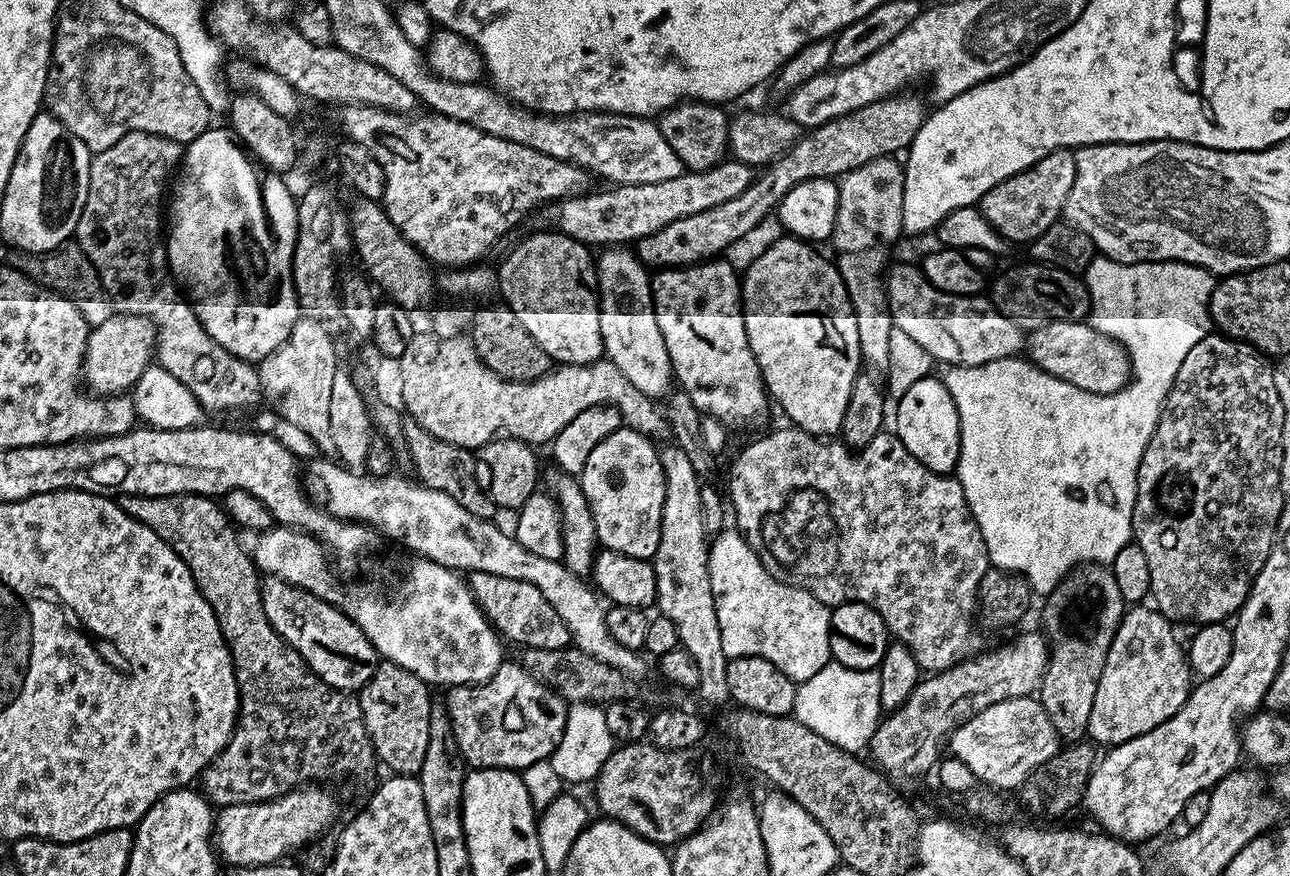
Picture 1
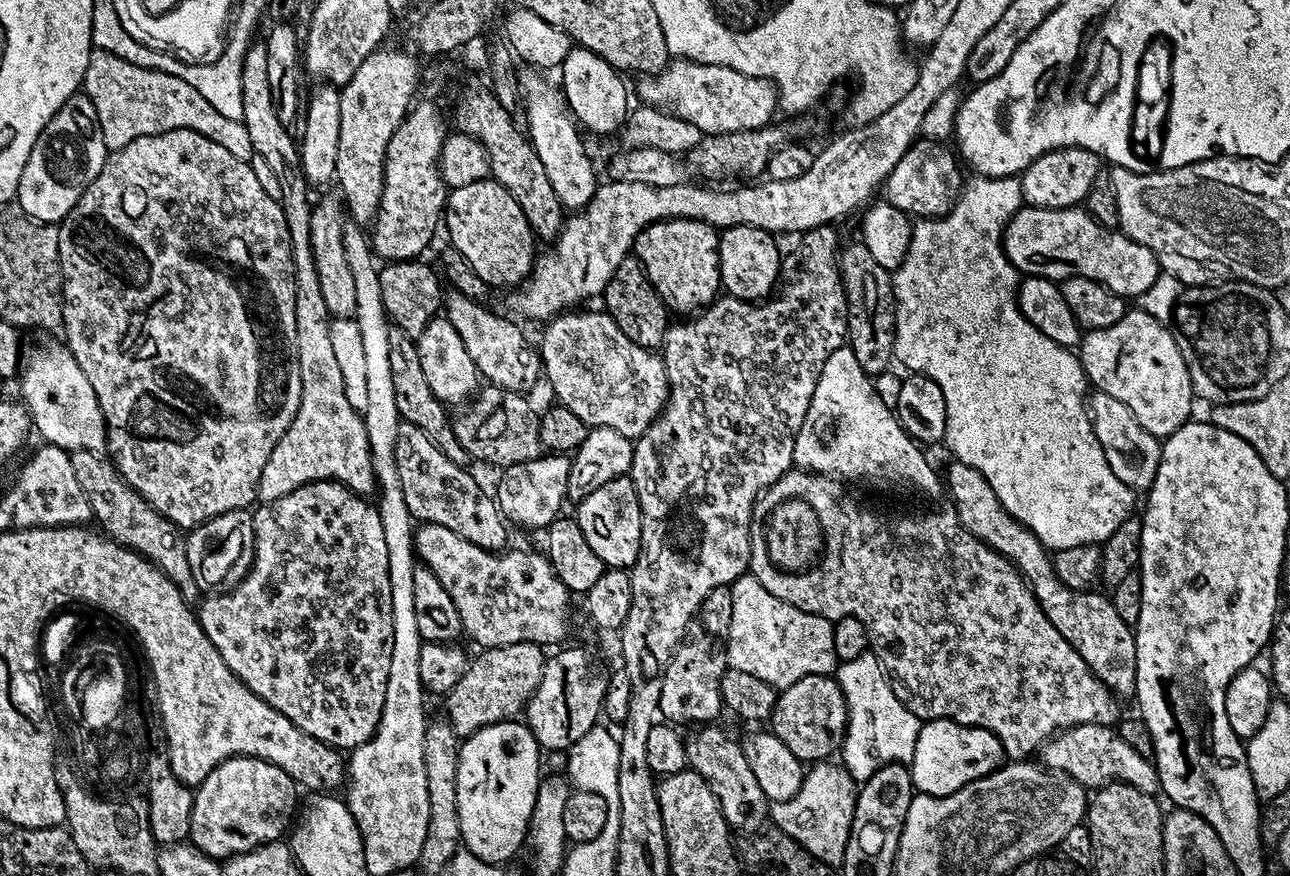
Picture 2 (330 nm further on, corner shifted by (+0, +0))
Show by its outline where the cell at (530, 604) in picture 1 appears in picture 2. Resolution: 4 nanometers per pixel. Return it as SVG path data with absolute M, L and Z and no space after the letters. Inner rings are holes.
M401 423L396 442L398 482L402 482L402 498L417 521L446 526L458 538L474 542L474 546L501 553L509 547L509 525L496 506L495 499L480 489L480 484L467 471L467 467L450 462L434 442L413 424Z

